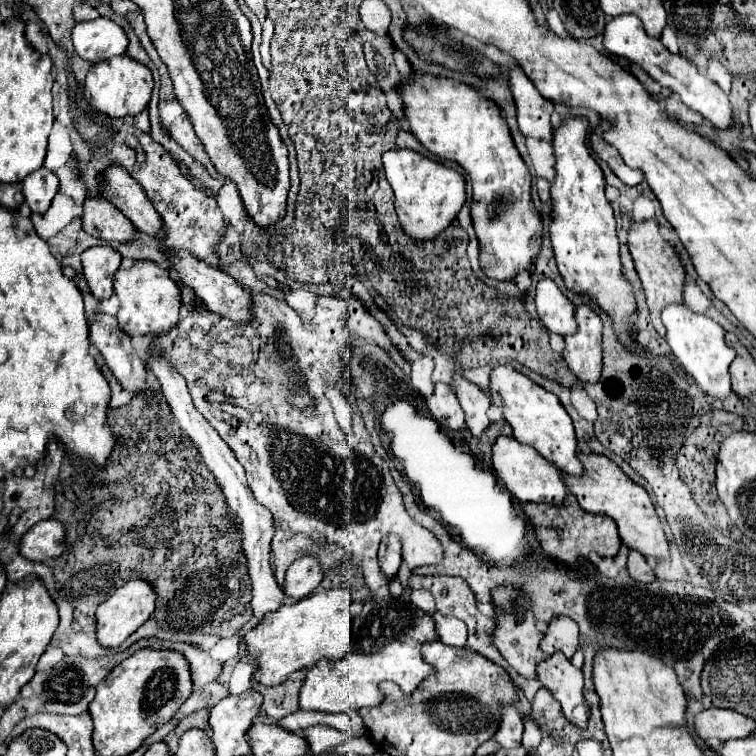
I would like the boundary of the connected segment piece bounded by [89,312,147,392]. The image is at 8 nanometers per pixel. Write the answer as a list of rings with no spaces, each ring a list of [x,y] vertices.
[[[101,312],[93,314],[89,320],[89,340],[101,352],[123,388],[131,392],[147,390],[145,364],[133,350],[131,338],[119,328],[117,318]]]

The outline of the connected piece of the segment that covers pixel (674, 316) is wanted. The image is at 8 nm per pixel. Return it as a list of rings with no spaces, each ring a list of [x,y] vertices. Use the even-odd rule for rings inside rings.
[[[685,304],[667,306],[663,310],[663,324],[667,328],[667,342],[685,372],[707,396],[725,400],[731,394],[731,380],[727,370],[735,358],[735,350],[725,344],[725,330],[711,318],[691,312]]]

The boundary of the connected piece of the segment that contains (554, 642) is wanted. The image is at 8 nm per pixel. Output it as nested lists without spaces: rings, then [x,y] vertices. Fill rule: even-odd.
[[[555,616],[549,626],[547,632],[541,640],[541,650],[551,656],[553,652],[561,650],[567,658],[571,658],[579,648],[579,632],[577,632],[577,624],[567,618],[567,616]]]

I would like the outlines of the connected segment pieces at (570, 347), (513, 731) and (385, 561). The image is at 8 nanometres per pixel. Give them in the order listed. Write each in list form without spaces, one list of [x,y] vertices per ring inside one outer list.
[[[581,304],[575,310],[575,320],[577,332],[565,338],[563,358],[581,382],[597,382],[601,378],[601,318]]]
[[[513,704],[501,706],[501,722],[499,722],[499,730],[495,734],[495,740],[503,746],[503,748],[515,748],[521,744],[521,736],[523,736],[523,718],[521,714],[515,710]]]
[[[397,536],[383,538],[379,546],[379,566],[387,580],[393,580],[397,576],[397,570],[401,566],[401,542]]]

